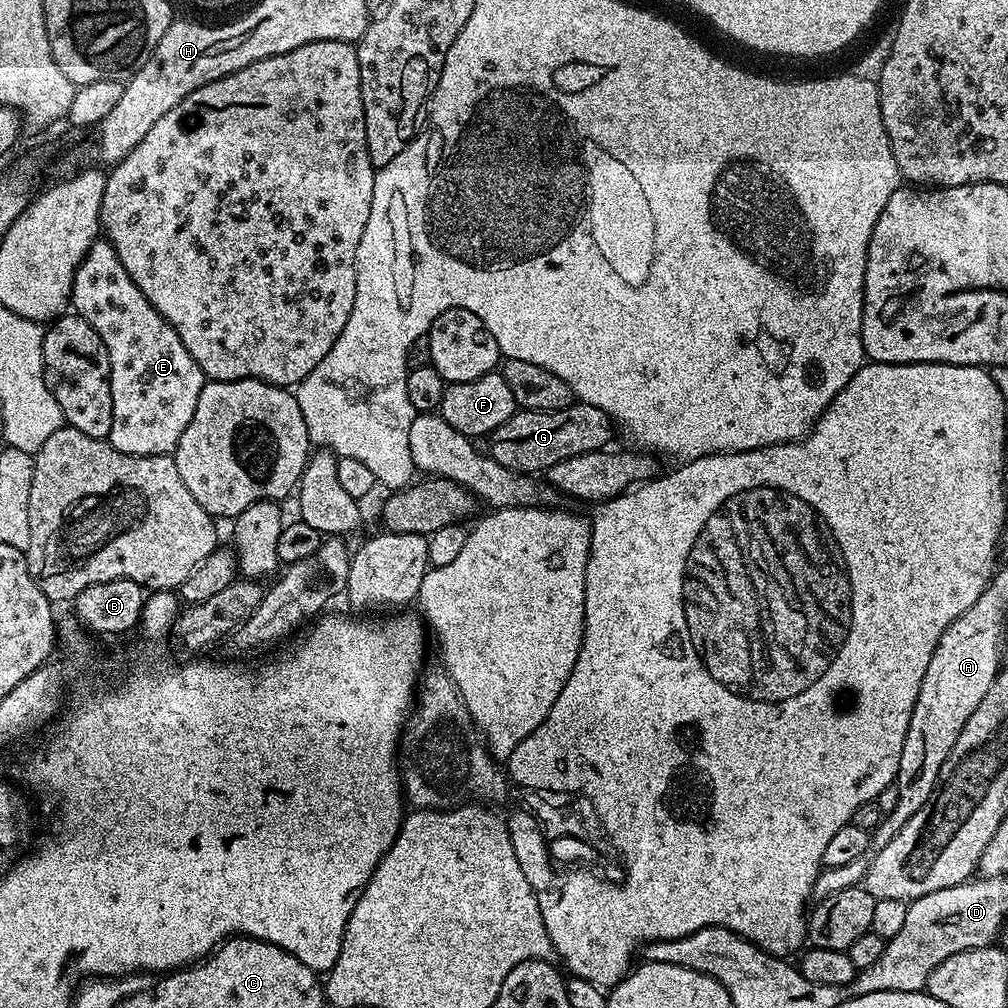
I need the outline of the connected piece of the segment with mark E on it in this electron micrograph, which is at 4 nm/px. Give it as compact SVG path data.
M97 239L78 266L70 304L75 315L94 326L110 358L112 425L108 443L122 450L122 454L135 456L175 453L182 430L194 418L194 406L198 406L198 394L202 394L206 377L174 326L134 286L107 239Z

